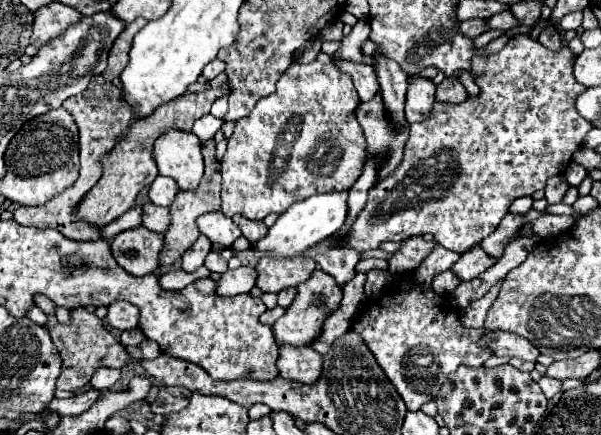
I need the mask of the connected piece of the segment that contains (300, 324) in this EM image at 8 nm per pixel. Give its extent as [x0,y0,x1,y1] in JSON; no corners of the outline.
[272,270,342,346]

